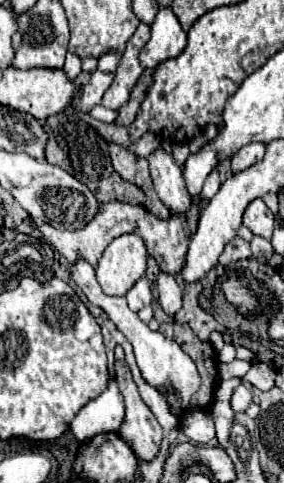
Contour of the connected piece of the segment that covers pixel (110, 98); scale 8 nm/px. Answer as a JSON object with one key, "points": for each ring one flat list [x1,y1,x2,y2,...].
{"points":[[133,35,127,41,127,49,117,65,113,83,103,95,103,105,107,109,117,109,119,105,123,105,123,101,127,101,131,89,135,87,135,81,143,73,139,65,139,51,145,47,147,41,149,41,149,35]]}

